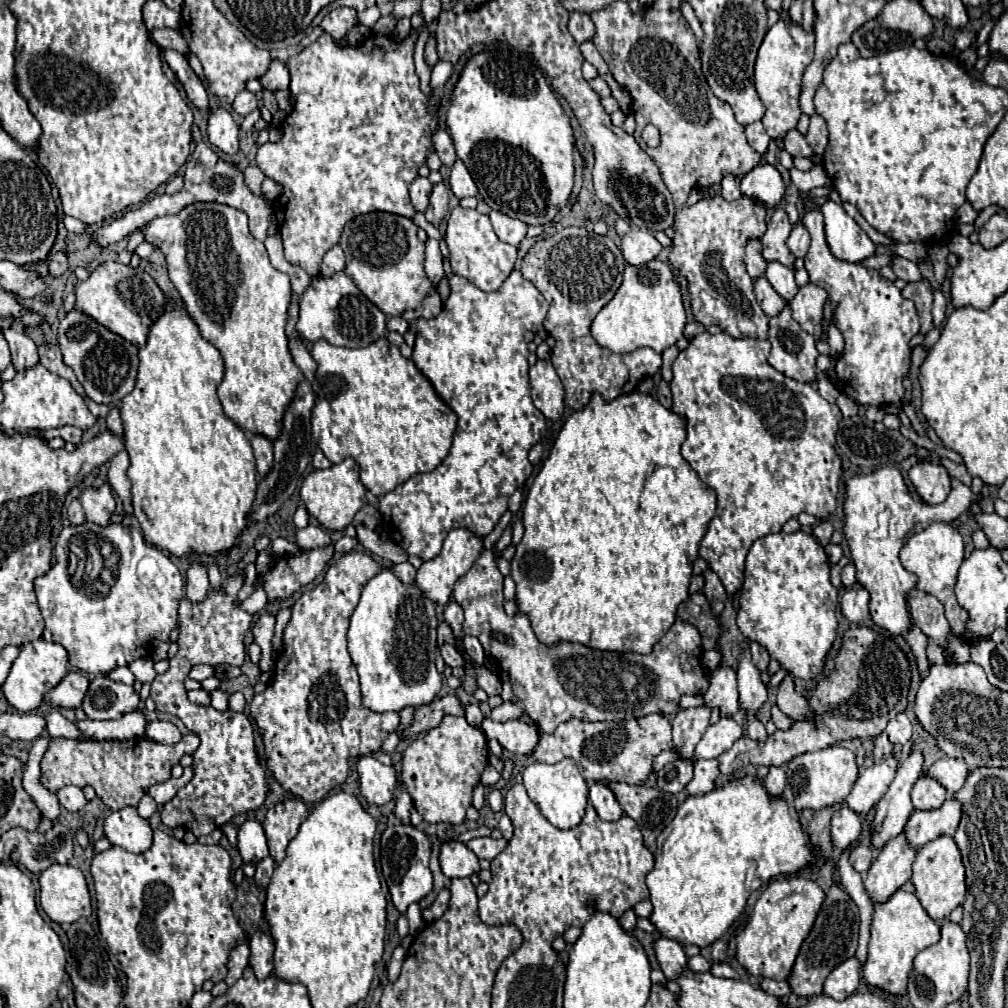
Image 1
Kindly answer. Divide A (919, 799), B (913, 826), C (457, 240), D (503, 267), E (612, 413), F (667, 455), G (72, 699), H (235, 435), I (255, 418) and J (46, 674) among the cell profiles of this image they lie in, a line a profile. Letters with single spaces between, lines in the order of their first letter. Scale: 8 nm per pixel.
A
B
C D
E F
G
H
I
J

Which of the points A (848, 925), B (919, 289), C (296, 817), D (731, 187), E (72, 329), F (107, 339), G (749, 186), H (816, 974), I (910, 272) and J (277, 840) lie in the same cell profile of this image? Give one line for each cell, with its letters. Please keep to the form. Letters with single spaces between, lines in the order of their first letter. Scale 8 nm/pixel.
A H
B
C J
D
E F
G
I

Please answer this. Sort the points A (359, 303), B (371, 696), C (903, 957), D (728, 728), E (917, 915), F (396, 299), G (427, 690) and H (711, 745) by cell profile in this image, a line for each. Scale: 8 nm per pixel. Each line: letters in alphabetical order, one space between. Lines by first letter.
A
B G
C E
D H
F

